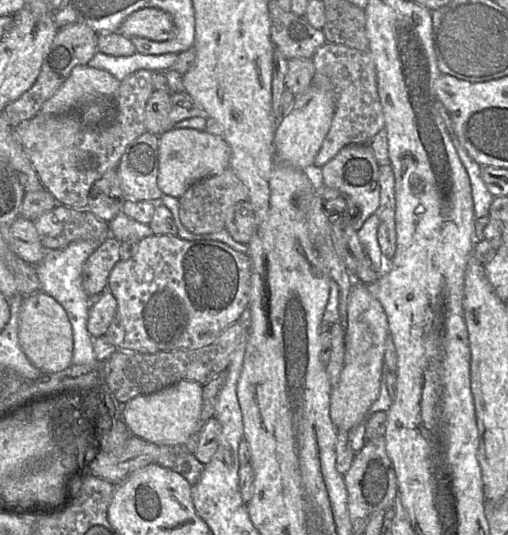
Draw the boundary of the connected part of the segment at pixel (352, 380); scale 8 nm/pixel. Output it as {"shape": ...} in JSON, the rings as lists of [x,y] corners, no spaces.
{"shape":[[[355,281],[348,296],[345,363],[340,379],[331,393],[330,416],[337,430],[350,431],[366,418],[371,405],[377,400],[384,367],[386,341],[389,336],[388,318],[383,306],[369,292],[366,284]]]}

